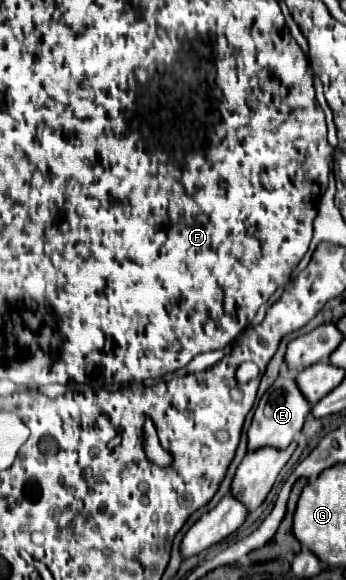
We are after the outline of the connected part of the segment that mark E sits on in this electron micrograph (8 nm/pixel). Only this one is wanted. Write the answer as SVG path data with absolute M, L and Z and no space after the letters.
M279 377L269 389L267 393L261 397L251 427L247 431L247 451L257 451L261 447L275 447L275 449L287 449L289 443L297 437L297 433L301 431L305 417L311 413L311 405L307 403L307 399L303 399L299 387L295 385L293 379L283 379Z

